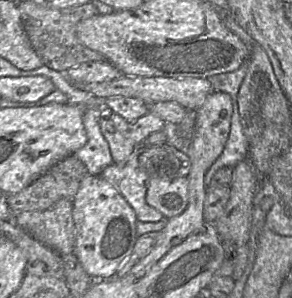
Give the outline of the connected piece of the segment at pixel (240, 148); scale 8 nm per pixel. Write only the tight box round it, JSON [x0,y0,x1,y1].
[205,105,249,188]

